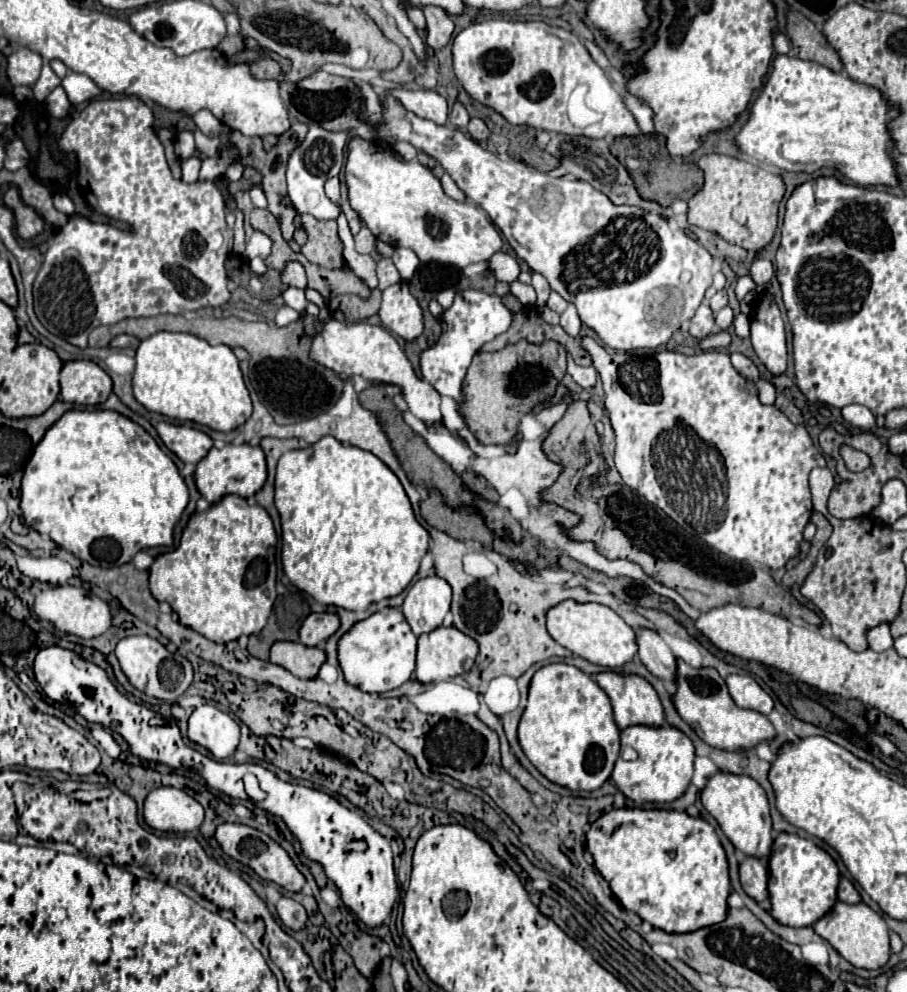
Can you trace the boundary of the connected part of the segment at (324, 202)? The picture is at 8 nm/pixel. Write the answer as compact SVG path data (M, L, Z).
M311 124L303 144L295 148L291 154L291 160L287 164L287 188L289 188L289 198L295 206L297 212L301 214L311 214L317 220L337 220L339 208L333 204L323 190L323 184L329 180L329 176L339 176L345 164L345 148L349 142L349 132L329 132L321 128L319 124Z

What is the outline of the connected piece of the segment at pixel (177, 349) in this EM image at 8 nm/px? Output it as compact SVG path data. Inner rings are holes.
M157 332L139 344L133 396L149 412L191 420L219 432L233 432L243 426L253 412L249 390L233 350L225 344L211 346L193 334Z

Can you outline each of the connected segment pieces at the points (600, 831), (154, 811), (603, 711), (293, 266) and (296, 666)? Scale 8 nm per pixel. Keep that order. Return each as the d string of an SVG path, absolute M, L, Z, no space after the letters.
M617 810L605 812L597 822L591 824L587 832L587 850L595 860L595 868L611 886L617 900L653 928L665 930L669 934L687 934L699 928L719 924L727 918L727 898L731 894L729 864L725 850L715 834L715 828L701 820L691 818L687 812L677 810Z
M161 786L147 794L143 802L143 820L161 832L195 832L205 818L197 800L173 786Z
M549 664L535 672L529 686L527 708L519 722L519 742L525 756L543 776L569 790L597 790L609 780L615 760L619 758L619 728L613 722L609 696L599 688L593 676L569 664Z
M291 262L285 266L283 270L283 282L287 286L295 286L295 288L307 288L307 278L303 272L303 266L299 262Z
M279 642L271 648L271 662L283 666L303 680L317 678L317 672L325 658L327 656L323 648L307 648L299 642Z

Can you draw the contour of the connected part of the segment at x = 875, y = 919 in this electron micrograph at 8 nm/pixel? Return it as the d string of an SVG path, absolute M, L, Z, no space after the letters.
M837 902L831 912L827 912L821 920L817 920L813 924L813 928L855 968L877 970L877 968L883 968L891 956L889 930L887 930L885 920L863 902L859 902L859 904Z

